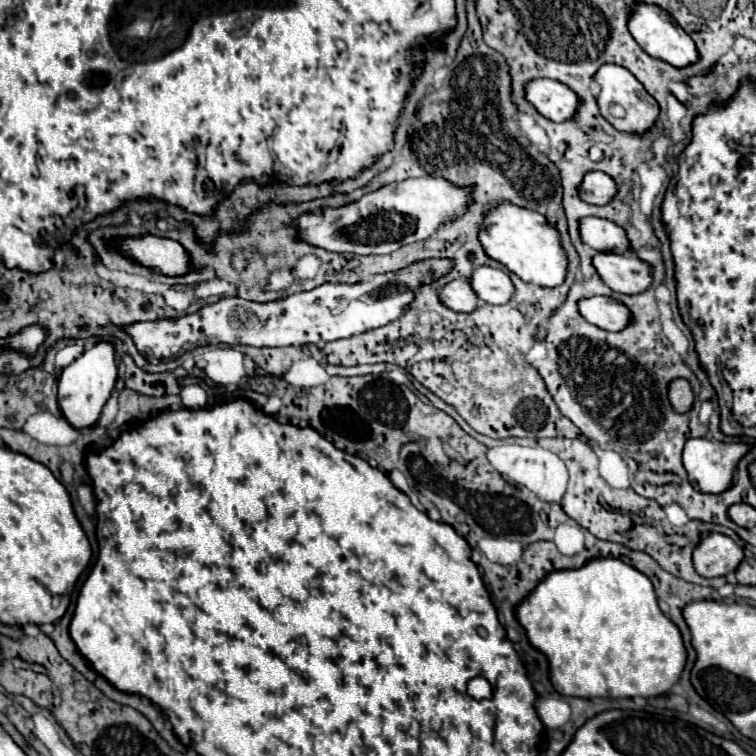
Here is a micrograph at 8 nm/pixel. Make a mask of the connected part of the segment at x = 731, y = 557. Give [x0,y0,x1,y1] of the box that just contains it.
[694,533,744,577]

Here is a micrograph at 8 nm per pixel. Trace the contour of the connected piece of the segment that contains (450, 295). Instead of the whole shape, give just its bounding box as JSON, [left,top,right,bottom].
[438,279,478,313]

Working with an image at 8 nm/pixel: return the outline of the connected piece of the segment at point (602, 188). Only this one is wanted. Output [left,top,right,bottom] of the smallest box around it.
[578,171,616,205]

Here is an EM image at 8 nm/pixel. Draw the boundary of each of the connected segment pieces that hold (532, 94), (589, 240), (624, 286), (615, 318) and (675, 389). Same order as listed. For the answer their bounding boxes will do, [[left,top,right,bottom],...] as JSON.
[[524,79,576,121],[578,217,628,251],[592,253,652,293],[578,297,628,331],[668,379,694,413]]

